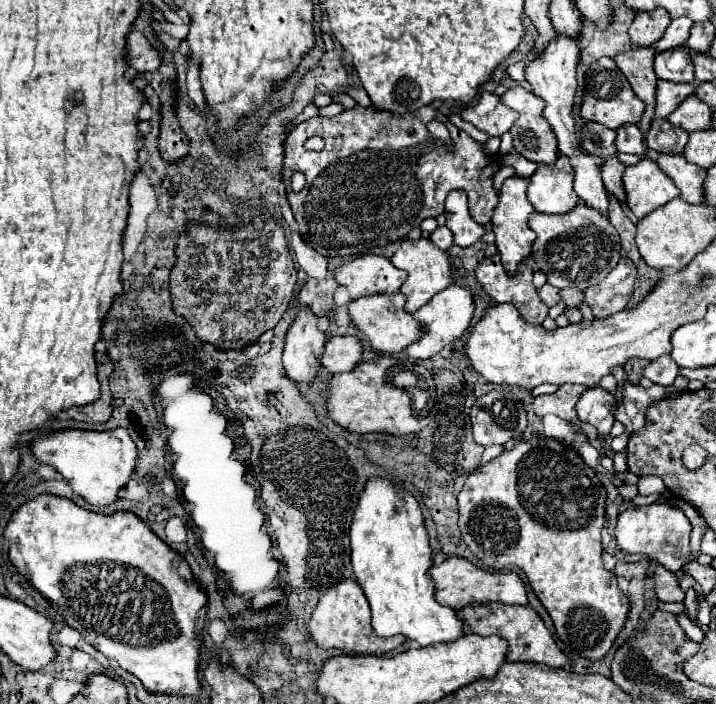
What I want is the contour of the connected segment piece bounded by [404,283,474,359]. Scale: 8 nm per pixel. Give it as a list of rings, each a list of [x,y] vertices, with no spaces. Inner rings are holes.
[[[450,285],[444,291],[436,293],[436,297],[432,301],[428,301],[420,311],[414,313],[416,321],[422,323],[424,333],[422,339],[416,345],[410,345],[408,349],[404,349],[404,353],[410,359],[430,359],[434,357],[438,351],[442,351],[446,345],[450,345],[452,341],[456,341],[460,335],[464,335],[464,331],[468,329],[472,317],[474,317],[474,299],[470,289],[462,287],[462,285]]]

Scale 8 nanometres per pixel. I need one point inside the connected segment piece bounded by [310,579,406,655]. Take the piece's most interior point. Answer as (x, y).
(342, 619)

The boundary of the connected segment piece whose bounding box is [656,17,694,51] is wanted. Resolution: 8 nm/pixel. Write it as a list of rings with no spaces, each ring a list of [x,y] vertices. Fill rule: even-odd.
[[[678,17],[678,19],[674,19],[674,21],[668,25],[664,37],[656,43],[656,45],[658,45],[658,51],[666,51],[666,49],[674,49],[674,47],[684,45],[686,39],[688,39],[688,33],[690,33],[690,27],[692,27],[692,25],[694,25],[694,23],[692,23],[692,19],[688,19],[688,17]]]

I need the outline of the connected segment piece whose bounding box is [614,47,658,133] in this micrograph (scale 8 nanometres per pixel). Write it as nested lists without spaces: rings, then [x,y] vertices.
[[[634,47],[628,53],[618,55],[616,59],[618,69],[624,73],[628,83],[632,85],[638,99],[646,103],[646,111],[640,121],[642,133],[650,127],[650,121],[654,119],[654,107],[656,107],[656,81],[652,61],[654,61],[654,49],[652,47]]]

